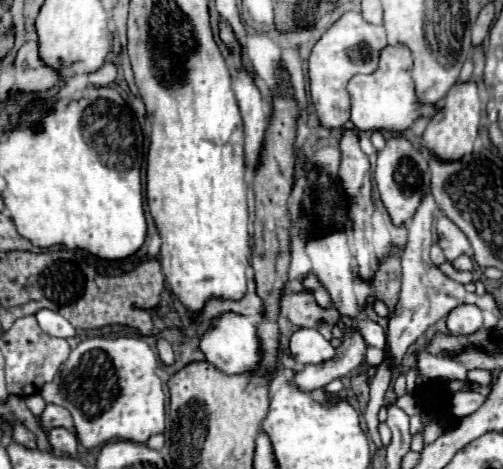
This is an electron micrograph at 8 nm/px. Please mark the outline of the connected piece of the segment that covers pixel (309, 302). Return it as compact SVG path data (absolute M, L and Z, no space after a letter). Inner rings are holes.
M302 291L294 295L282 295L280 301L280 315L292 321L296 327L314 327L318 329L328 341L332 339L332 327L338 325L340 313L334 307L320 307L312 295L312 291ZM320 319L328 323L328 327L320 327Z

